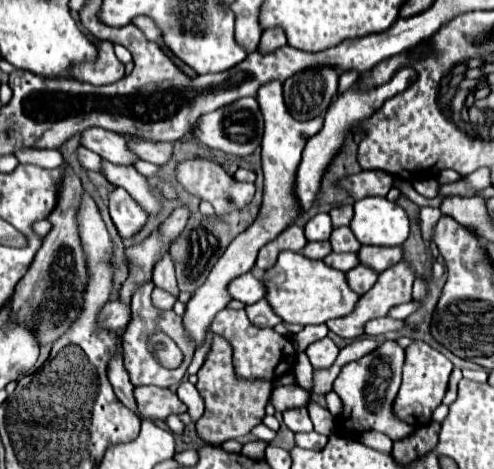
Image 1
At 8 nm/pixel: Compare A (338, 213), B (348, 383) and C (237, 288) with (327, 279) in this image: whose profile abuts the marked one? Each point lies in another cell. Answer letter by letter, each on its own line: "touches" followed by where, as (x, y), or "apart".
A: apart
B: apart
C: touches (264, 284)

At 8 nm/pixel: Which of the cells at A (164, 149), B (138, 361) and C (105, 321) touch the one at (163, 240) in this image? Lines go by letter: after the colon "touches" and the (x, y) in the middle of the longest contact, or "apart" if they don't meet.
A: apart
B: touches (137, 286)
C: touches (123, 300)

